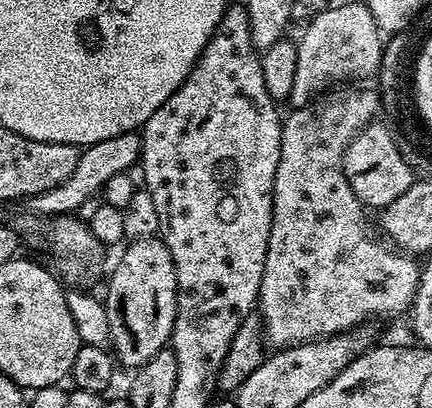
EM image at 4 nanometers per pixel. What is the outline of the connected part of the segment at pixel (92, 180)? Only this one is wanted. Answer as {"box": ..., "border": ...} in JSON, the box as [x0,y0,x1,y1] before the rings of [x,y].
{"box":[25,131,142,219],"border":[[[138,131],[116,135],[112,139],[104,139],[95,145],[87,145],[79,152],[76,171],[72,171],[72,175],[68,175],[68,179],[64,179],[64,183],[60,183],[56,187],[52,187],[35,197],[25,198],[25,208],[29,212],[37,213],[39,217],[47,219],[77,214],[79,212],[78,208],[85,201],[91,200],[90,202],[93,202],[95,200],[93,197],[113,177],[118,177],[121,173],[128,172],[133,165],[135,168],[139,164],[141,155],[142,134]]]}

